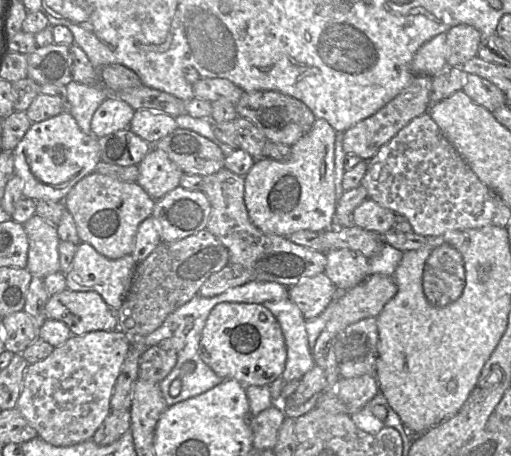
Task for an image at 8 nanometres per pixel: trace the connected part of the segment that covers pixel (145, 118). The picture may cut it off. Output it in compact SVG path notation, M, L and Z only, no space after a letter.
M138 109L135 110L129 129L148 143L154 144L178 127L175 118L163 111Z

